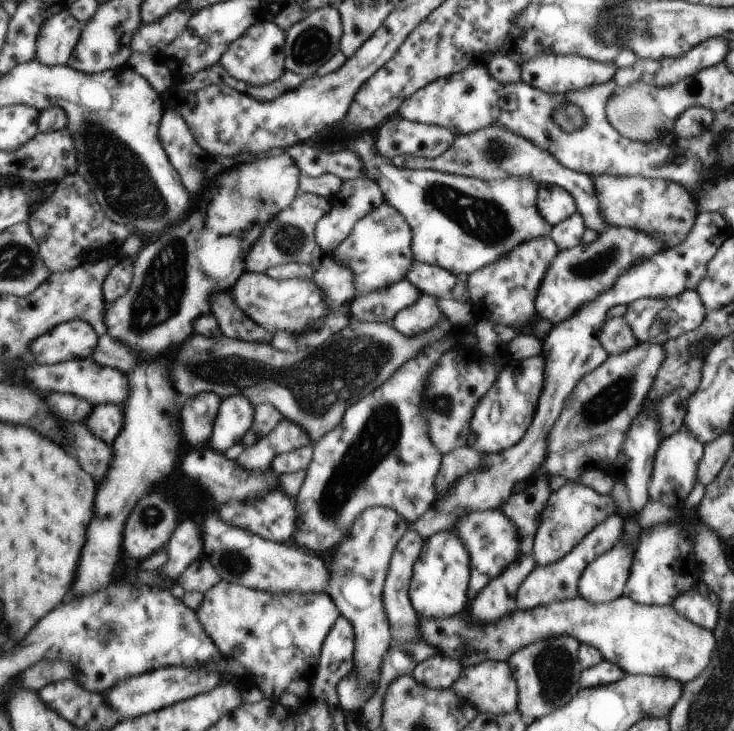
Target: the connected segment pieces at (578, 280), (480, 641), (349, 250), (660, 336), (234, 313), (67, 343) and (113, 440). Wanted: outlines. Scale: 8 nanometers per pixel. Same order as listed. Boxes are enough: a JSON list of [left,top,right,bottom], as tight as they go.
[[535,225,665,325],[419,594,718,684],[332,200,414,292],[623,291,708,344],[210,291,274,343],[33,321,98,365],[86,404,127,446]]

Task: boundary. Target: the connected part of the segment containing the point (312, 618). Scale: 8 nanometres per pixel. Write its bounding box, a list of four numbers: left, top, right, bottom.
[195,580,341,703]

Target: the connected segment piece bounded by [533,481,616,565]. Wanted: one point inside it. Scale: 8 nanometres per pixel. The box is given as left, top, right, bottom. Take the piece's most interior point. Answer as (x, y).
(572, 512)

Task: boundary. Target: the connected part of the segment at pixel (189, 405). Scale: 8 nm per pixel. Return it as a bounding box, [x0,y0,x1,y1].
[179,392,221,448]

